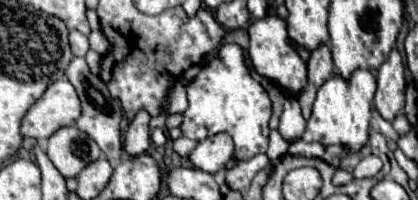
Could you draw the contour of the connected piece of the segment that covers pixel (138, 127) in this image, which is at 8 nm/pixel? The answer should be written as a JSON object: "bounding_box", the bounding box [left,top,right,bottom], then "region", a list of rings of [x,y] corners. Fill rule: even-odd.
{"bounding_box":[123,111,151,157],"region":[[[139,111],[135,115],[135,119],[129,123],[129,129],[125,133],[125,141],[123,141],[123,151],[129,157],[137,157],[147,153],[147,149],[151,147],[149,141],[149,115],[147,111]]]}

